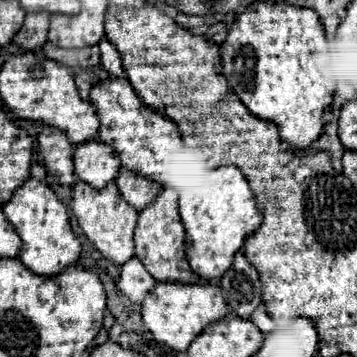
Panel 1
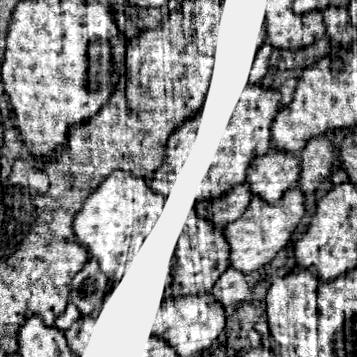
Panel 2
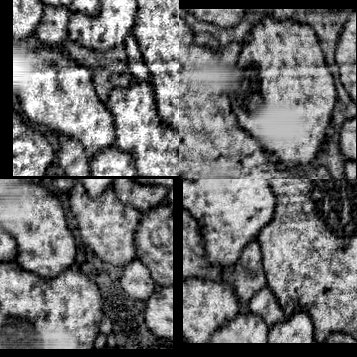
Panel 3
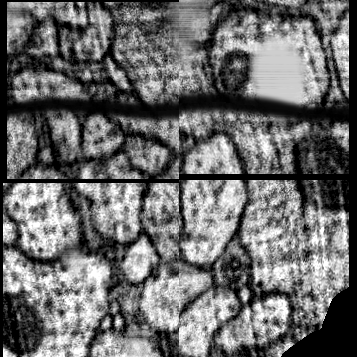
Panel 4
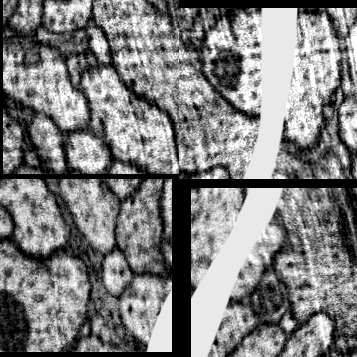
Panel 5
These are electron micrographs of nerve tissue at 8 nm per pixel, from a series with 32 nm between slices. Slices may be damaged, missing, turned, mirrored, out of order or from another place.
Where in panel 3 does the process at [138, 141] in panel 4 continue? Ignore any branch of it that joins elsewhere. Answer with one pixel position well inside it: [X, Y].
[143, 197]

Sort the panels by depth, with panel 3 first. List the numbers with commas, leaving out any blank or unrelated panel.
3, 2, 1, 5, 4

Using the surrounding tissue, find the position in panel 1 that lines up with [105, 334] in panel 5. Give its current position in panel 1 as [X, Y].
[124, 337]

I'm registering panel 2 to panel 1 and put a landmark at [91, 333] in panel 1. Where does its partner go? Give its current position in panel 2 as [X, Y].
[280, 335]

